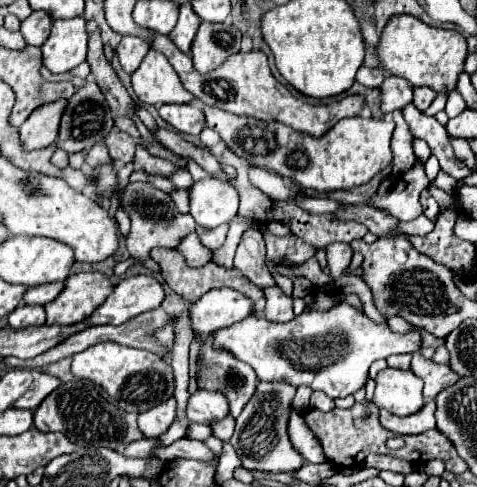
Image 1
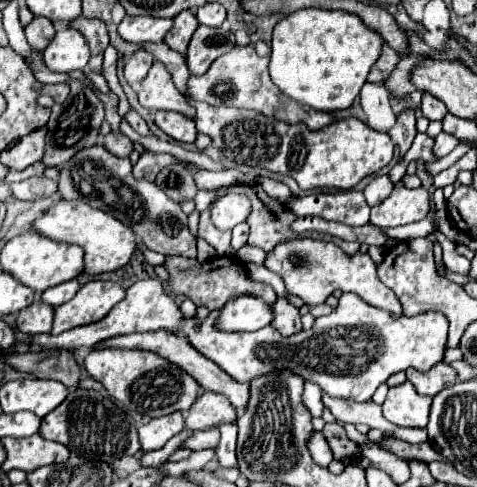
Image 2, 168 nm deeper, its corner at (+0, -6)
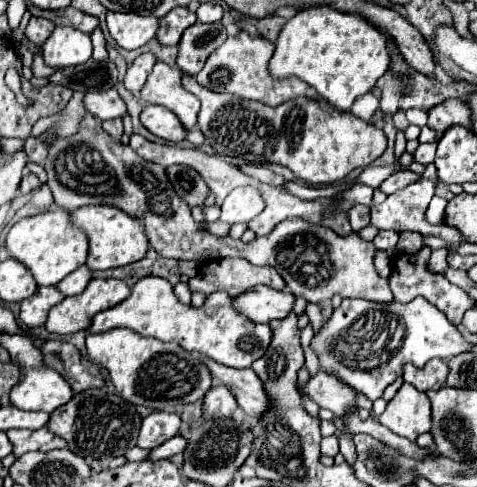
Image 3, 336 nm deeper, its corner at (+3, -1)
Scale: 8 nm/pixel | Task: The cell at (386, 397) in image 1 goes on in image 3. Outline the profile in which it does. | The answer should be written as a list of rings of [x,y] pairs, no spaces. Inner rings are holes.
[[[404,383],[378,421],[392,433],[414,441],[420,433],[430,431],[430,399],[426,393],[410,387],[410,383]]]

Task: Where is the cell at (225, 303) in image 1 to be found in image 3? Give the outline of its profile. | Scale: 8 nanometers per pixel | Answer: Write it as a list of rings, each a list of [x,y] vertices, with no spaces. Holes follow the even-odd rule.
[[[258,285],[238,297],[232,297],[232,307],[254,323],[270,323],[272,319],[282,319],[292,311],[294,295],[284,291],[274,291],[270,287]]]

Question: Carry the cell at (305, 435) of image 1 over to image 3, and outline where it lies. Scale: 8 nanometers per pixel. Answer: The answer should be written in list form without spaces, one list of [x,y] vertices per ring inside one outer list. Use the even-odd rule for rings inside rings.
[[[330,435],[330,437],[322,437],[322,455],[338,455],[338,437],[336,435]]]

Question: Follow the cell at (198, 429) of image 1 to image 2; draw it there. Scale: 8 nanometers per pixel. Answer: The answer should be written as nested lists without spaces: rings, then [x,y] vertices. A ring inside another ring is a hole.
[[[183,430],[183,432],[177,434],[173,440],[169,440],[165,448],[161,448],[161,450],[157,450],[157,452],[145,452],[145,454],[139,458],[139,464],[141,464],[142,467],[161,466],[161,464],[179,448],[179,444],[181,444],[181,440],[183,440],[185,436],[189,436],[187,430]]]

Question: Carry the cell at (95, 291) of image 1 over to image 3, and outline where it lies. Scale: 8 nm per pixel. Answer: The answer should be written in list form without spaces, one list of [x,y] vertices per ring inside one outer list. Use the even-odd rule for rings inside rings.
[[[92,279],[82,295],[72,295],[54,305],[48,313],[46,329],[50,333],[76,333],[90,325],[92,317],[114,307],[130,295],[122,279]]]

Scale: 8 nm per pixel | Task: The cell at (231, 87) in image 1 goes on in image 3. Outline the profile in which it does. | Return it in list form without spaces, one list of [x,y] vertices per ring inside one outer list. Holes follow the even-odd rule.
[[[240,31],[236,37],[228,37],[224,41],[224,45],[220,45],[206,61],[204,69],[196,75],[196,81],[214,91],[214,93],[230,93],[242,99],[252,99],[252,101],[260,101],[266,105],[278,105],[278,101],[288,101],[290,97],[294,97],[292,89],[294,87],[294,79],[290,81],[274,81],[268,75],[268,59],[274,53],[274,45],[262,37],[250,37],[246,31]]]

